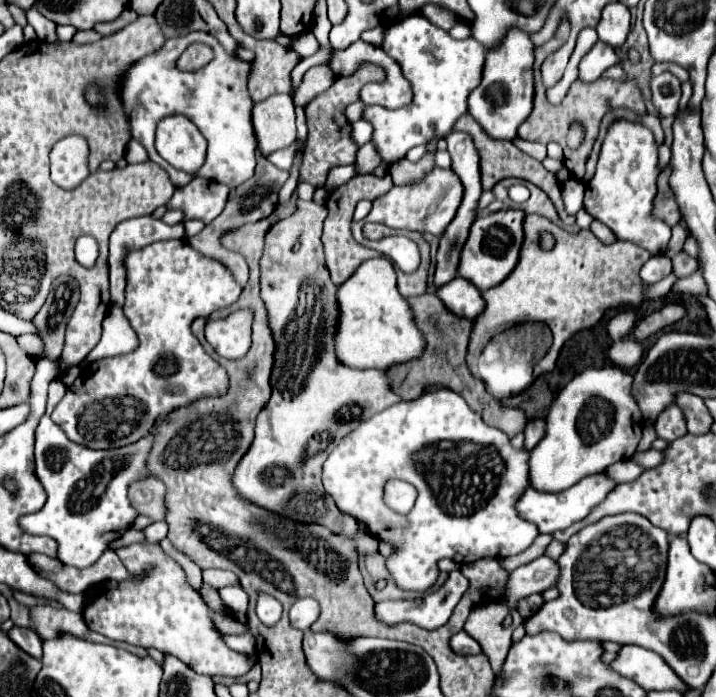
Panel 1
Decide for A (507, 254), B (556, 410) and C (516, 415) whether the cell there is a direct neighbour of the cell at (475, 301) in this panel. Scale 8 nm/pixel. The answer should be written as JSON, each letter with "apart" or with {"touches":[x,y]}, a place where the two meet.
{"A":{"touches":[470,282]},"B":"apart","C":{"touches":[449,309]}}

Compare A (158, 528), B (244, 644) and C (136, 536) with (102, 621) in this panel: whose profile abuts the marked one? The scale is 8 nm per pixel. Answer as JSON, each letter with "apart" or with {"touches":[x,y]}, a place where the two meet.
{"A":{"touches":[151,543]},"B":{"touches":[228,645]},"C":{"touches":[129,544]}}

